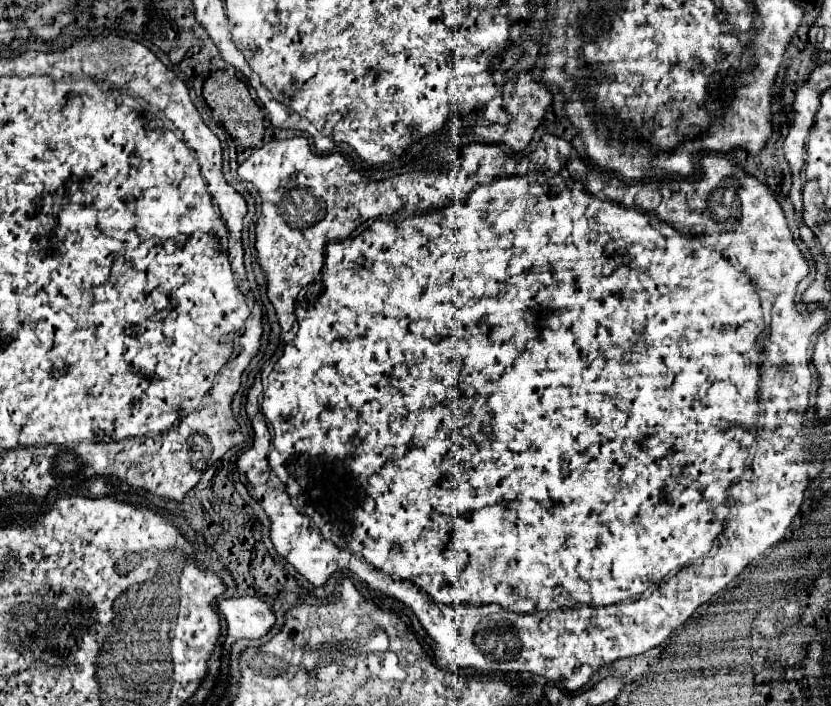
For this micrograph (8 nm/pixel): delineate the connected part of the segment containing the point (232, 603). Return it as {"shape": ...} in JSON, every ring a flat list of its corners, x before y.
{"shape":[[243,595,219,599,217,609,227,621,225,645,235,643,237,639,259,639,275,623,271,609,257,597]]}

